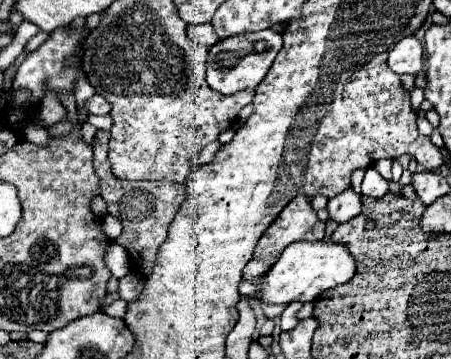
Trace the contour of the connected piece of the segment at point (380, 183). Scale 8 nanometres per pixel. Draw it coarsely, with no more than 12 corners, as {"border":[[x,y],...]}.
{"border":[[371,166],[365,170],[361,192],[381,198],[387,180]]}

